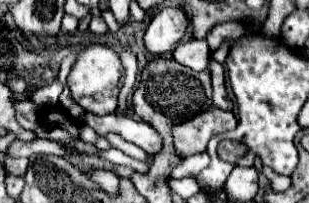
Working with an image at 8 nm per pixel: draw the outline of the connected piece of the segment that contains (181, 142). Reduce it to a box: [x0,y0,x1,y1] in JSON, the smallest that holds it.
[173,107,237,157]

